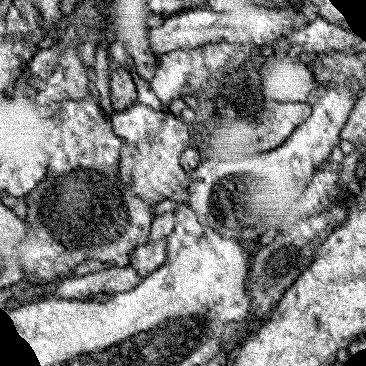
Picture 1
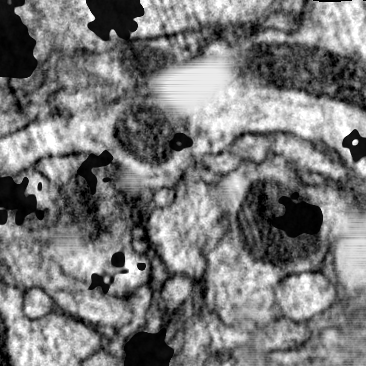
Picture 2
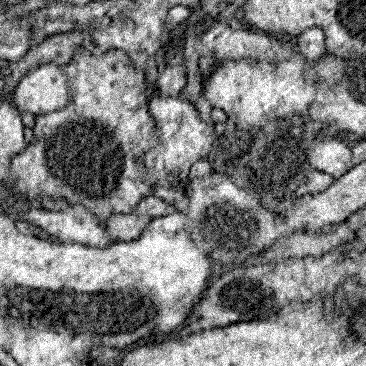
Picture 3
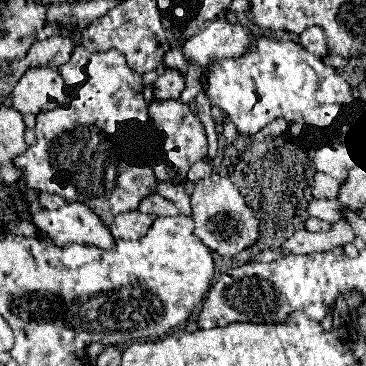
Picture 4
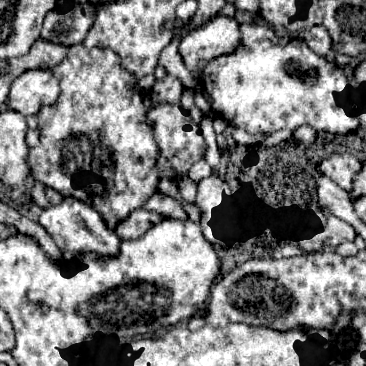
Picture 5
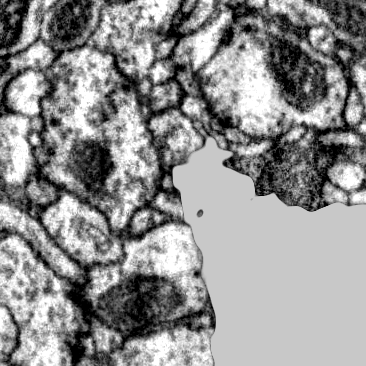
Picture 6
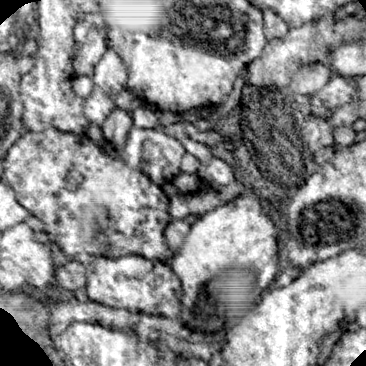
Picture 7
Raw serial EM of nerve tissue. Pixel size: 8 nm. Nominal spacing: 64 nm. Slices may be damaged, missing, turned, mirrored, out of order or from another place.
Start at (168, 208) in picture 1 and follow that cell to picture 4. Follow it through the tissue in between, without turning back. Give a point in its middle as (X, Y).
(174, 192)

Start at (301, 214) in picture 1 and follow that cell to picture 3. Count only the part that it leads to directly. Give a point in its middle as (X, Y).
(296, 245)

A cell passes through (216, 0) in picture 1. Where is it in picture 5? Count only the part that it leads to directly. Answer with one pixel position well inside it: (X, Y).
(318, 38)

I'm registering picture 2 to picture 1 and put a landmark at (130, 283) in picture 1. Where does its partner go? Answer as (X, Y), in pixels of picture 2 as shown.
(287, 137)

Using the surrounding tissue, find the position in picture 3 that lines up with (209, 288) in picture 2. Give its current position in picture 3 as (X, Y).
(142, 83)

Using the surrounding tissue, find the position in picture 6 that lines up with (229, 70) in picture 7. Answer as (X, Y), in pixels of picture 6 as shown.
(287, 120)

